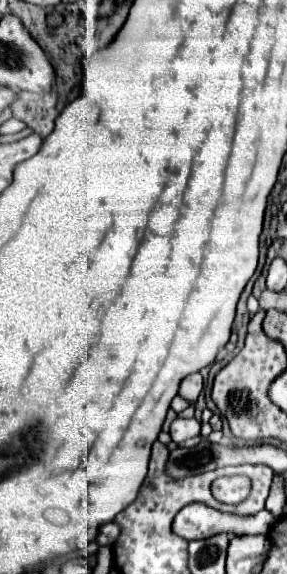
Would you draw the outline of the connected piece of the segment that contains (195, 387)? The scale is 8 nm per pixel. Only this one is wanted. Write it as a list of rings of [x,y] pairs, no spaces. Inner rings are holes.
[[[192,373],[192,375],[188,375],[188,377],[182,379],[178,395],[180,395],[182,399],[186,399],[186,401],[190,403],[190,406],[179,413],[179,417],[190,418],[194,416],[195,403],[198,395],[200,395],[200,391],[202,391],[202,375],[200,375],[200,373]]]

